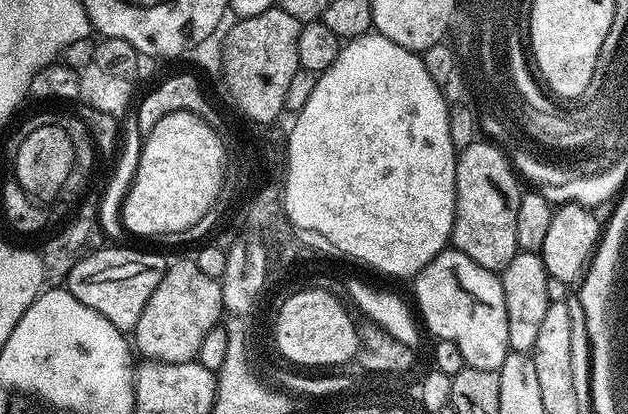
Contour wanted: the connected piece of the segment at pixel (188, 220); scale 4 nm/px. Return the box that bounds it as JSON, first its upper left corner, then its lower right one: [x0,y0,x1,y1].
[121,111,221,237]

